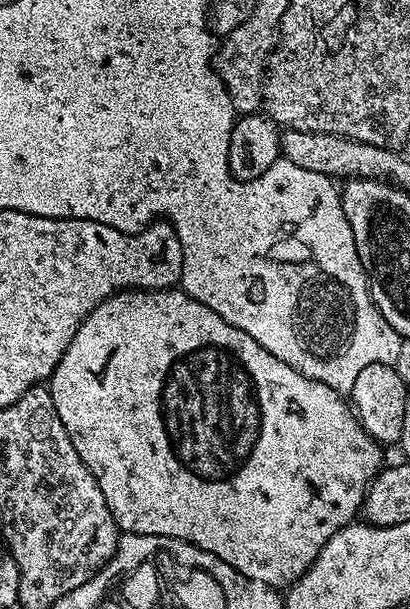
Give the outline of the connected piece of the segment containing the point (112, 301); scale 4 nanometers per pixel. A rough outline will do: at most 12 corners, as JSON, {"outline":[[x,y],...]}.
{"outline":[[179,287],[51,373],[123,533],[290,587],[384,446]]}

